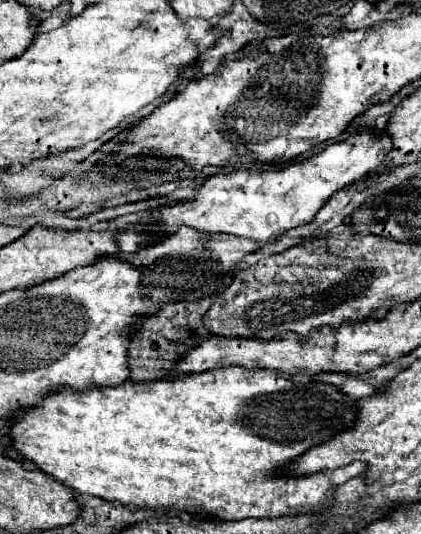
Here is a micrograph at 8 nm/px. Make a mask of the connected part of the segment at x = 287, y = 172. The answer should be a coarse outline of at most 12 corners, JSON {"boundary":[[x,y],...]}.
{"boundary":[[361,128],[281,170],[213,174],[147,230],[183,224],[267,242],[379,168]]}

